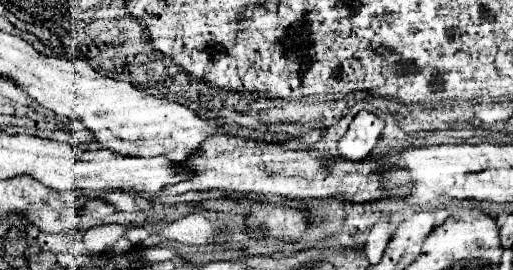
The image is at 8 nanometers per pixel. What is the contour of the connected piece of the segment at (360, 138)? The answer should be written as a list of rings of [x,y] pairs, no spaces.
[[[359,112],[347,134],[339,140],[339,156],[345,156],[345,160],[363,160],[371,154],[371,150],[379,144],[381,132],[385,122],[375,116],[373,112]]]

